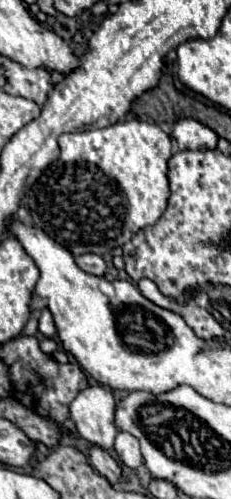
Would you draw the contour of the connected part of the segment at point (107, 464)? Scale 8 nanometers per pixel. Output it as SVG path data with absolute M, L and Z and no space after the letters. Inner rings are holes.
M91 444L89 446L89 456L91 456L91 464L95 466L95 470L105 476L109 482L121 482L125 480L123 478L123 472L119 468L119 464L113 460L113 456L109 452L105 452L101 446L97 444Z

